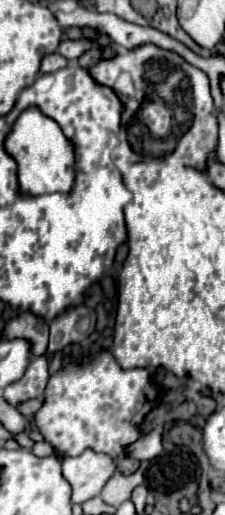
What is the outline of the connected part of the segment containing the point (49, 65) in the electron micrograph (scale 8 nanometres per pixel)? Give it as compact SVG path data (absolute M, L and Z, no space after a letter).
M51 53L51 55L43 57L41 73L53 73L53 71L59 71L59 69L63 69L67 65L69 65L69 61L65 57L61 57L59 53Z

